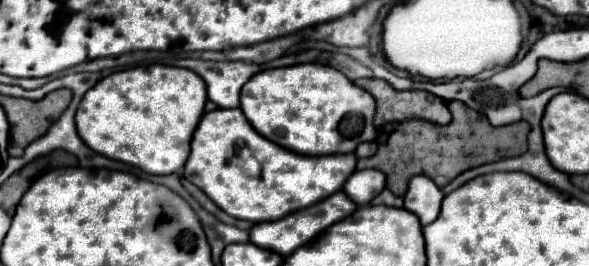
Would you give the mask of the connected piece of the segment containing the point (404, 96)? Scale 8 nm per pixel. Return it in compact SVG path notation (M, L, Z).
M359 79L355 85L369 91L377 101L377 127L405 119L423 119L435 125L447 125L451 121L447 103L427 91L397 91L381 79Z

